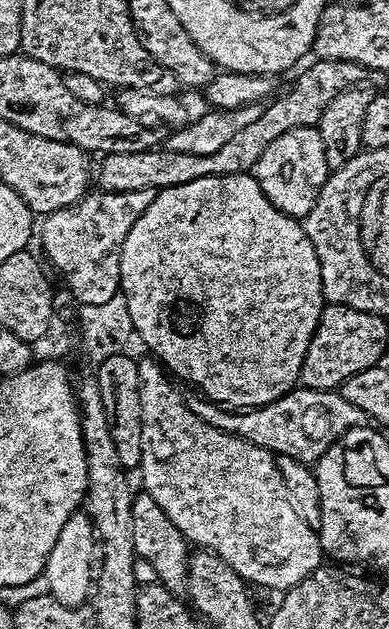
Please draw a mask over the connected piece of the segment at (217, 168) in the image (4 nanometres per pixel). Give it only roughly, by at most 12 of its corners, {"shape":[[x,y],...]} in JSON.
{"shape":[[313,59],[214,154],[110,152],[102,192],[253,171],[274,138],[319,125],[369,69]]}

